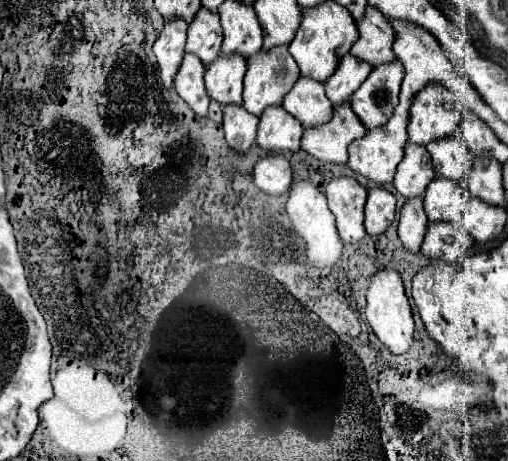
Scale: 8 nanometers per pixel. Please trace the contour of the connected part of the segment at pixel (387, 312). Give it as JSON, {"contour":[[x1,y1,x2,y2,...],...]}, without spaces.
{"contour":[[379,270,373,278,371,278,371,286,367,292,367,308,365,308,365,316,367,316,367,324,371,328,371,332,381,340,383,346,387,346,387,350,391,354,405,354,411,344,413,344,413,314,411,314,411,306,409,300,403,292,403,282,401,276,395,270]]}

